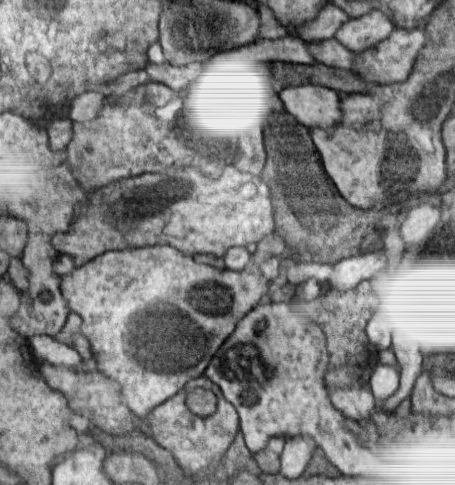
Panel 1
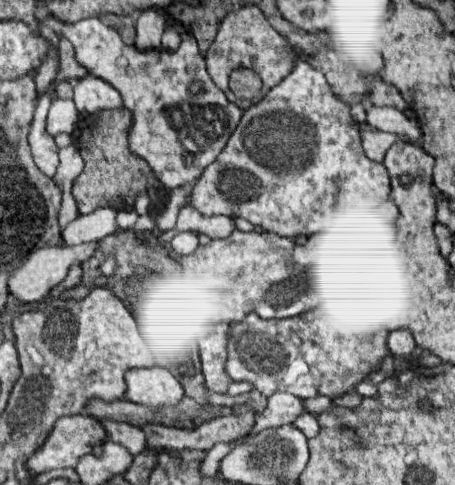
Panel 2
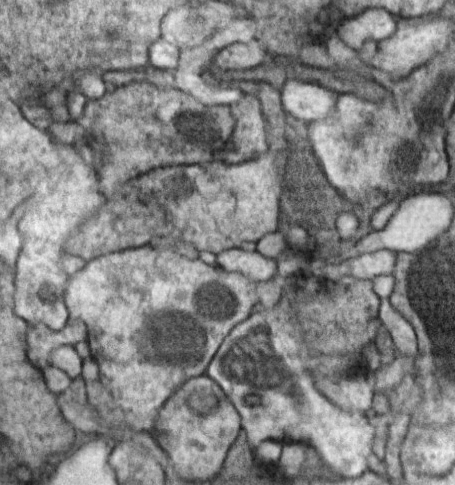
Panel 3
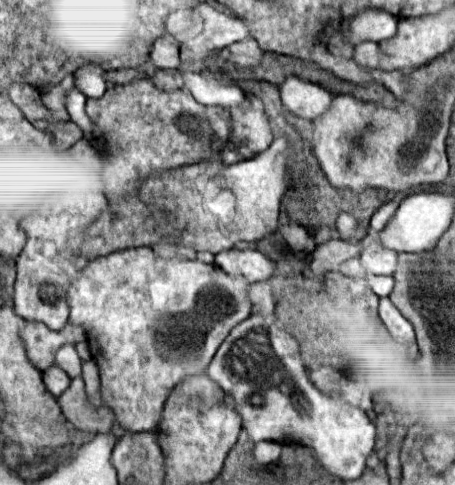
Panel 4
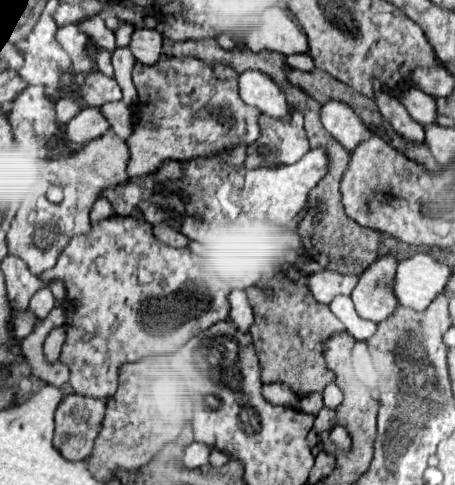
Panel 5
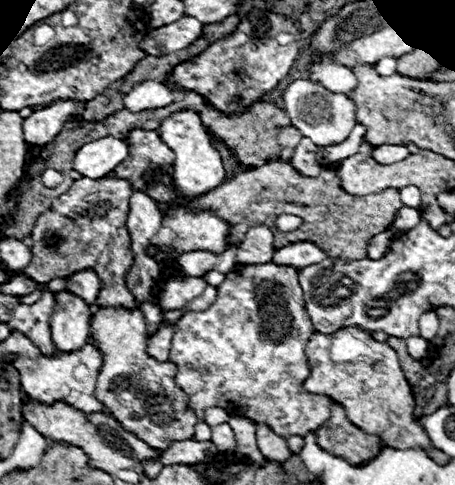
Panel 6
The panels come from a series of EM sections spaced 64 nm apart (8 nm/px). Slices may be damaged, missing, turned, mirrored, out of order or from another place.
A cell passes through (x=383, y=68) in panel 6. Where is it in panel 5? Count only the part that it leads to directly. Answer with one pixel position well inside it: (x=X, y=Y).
(x=453, y=338)

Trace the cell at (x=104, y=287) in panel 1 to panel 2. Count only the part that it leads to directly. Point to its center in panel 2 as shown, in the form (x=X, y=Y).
(x=294, y=165)

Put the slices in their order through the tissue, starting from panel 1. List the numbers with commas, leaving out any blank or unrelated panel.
1, 2, 3, 4, 5, 6

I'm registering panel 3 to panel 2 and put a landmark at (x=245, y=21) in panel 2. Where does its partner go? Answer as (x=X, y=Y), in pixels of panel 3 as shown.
(x=197, y=463)

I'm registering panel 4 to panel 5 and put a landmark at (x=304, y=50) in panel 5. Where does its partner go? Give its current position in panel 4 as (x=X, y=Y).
(x=243, y=36)

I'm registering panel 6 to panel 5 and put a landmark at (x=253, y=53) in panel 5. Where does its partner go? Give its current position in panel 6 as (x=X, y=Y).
(x=57, y=156)

